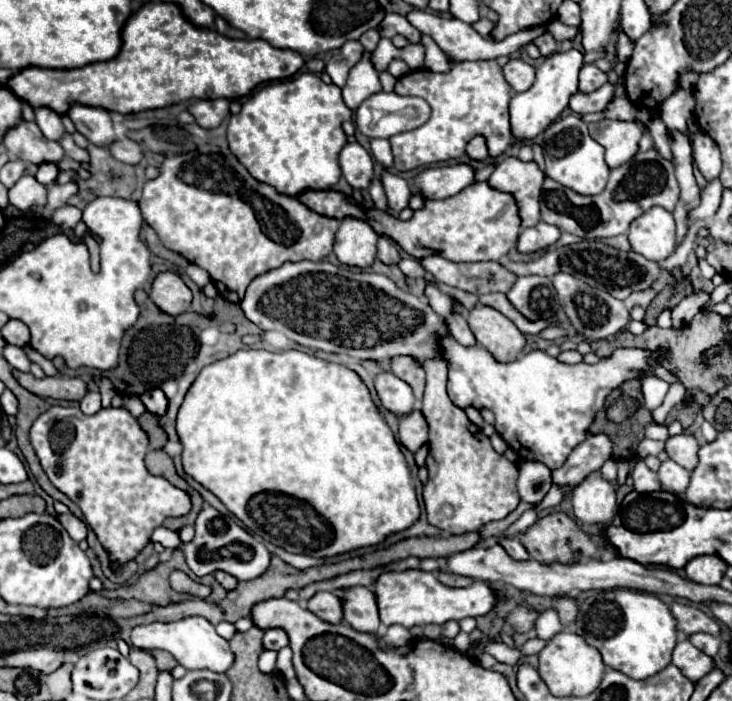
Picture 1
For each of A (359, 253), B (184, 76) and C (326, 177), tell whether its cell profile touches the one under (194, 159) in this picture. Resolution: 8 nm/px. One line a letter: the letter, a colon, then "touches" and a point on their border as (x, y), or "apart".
A: touches (334, 238)
B: apart
C: touches (258, 179)

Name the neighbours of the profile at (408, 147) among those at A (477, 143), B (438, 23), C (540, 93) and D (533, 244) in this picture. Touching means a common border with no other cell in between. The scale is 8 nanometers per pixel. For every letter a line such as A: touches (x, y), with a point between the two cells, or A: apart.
A: touches (484, 142)
B: touches (474, 59)
C: touches (508, 116)
D: apart

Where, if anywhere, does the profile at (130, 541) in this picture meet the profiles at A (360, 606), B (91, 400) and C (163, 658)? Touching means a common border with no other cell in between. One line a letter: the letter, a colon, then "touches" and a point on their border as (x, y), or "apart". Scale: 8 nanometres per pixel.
A: apart
B: touches (88, 414)
C: apart

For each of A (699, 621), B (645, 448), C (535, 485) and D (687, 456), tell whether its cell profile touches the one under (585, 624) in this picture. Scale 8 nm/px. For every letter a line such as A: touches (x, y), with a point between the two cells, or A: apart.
A: touches (675, 619)
B: apart
C: apart
D: apart

